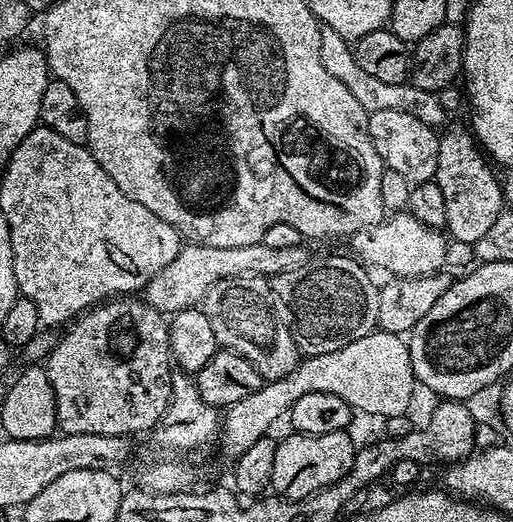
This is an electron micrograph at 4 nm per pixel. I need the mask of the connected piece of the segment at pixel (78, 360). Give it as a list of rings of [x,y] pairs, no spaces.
[[[117,298],[80,315],[66,329],[68,332],[56,339],[55,348],[45,361],[55,395],[58,431],[128,438],[135,438],[138,432],[150,433],[163,419],[171,401],[173,361],[168,327],[169,320],[164,313],[137,298]]]

